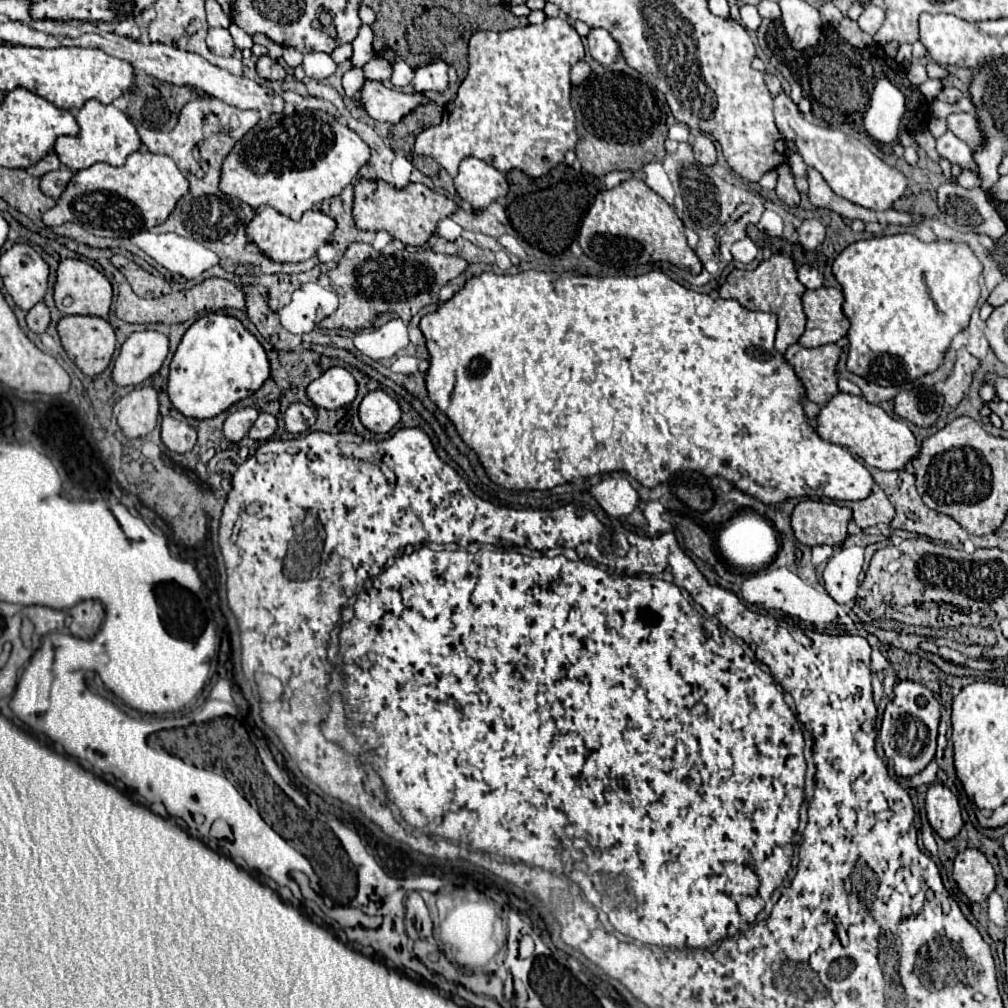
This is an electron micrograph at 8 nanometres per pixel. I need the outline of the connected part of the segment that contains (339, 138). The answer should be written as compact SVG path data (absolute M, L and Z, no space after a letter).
M315 110L315 112L299 112L293 116L287 114L271 114L263 118L253 130L249 130L233 148L233 152L223 162L221 174L221 192L227 196L235 196L241 202L247 202L255 210L263 206L271 206L277 212L299 220L301 214L315 208L327 198L339 196L347 184L351 184L359 170L369 162L371 150L369 146L345 124L341 124L335 116Z

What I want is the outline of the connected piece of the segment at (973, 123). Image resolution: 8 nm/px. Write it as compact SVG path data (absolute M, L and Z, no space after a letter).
M951 114L947 118L947 124L949 124L949 130L961 138L963 142L967 142L973 150L979 150L981 144L983 144L983 136L979 132L979 126L977 126L977 118L973 114Z

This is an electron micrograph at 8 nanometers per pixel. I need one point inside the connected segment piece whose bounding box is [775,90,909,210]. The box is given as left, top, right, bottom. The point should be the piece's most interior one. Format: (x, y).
(853, 171)

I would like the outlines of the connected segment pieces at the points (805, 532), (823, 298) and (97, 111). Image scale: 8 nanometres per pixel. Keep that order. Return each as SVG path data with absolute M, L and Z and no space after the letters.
M801 500L793 510L791 526L795 538L805 546L841 546L847 538L851 514L847 506L837 506L833 502Z
M817 288L803 294L803 310L807 314L805 334L799 338L803 348L833 344L847 336L849 318L843 314L843 292L837 288Z
M97 100L85 102L85 106L77 112L77 122L79 122L79 136L61 136L55 142L55 152L69 170L85 170L93 166L95 162L105 162L111 166L123 166L125 158L141 148L141 138L133 126L133 122L115 106L111 104L101 104Z

